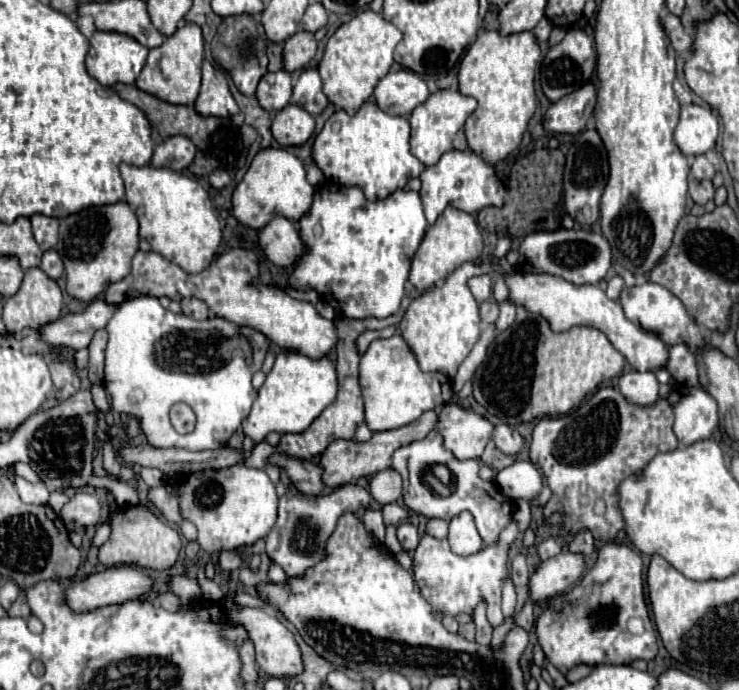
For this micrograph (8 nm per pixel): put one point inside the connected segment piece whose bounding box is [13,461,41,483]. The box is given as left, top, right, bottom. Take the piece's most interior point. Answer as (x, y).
(21, 469)

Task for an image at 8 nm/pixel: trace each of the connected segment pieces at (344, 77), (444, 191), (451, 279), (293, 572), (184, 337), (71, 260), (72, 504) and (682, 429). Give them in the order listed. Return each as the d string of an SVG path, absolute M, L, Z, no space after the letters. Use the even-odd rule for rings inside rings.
M367 9L357 13L351 21L343 23L327 41L325 55L319 63L319 73L323 79L323 91L327 99L355 115L359 107L373 95L373 89L381 77L385 77L393 65L393 51L401 41L401 31L383 19L383 15Z
M449 151L441 157L441 163L435 163L431 167L425 167L425 171L419 175L421 179L421 203L427 217L427 223L433 225L435 219L443 213L447 205L457 207L467 213L477 213L483 207L501 207L505 193L507 193L507 179L503 173L499 173L493 165L487 165L479 155L473 155L471 151Z
M483 259L479 265L465 263L459 269L455 269L441 285L421 293L409 303L399 323L399 329L401 329L401 337L407 341L407 345L415 353L421 371L427 371L427 373L439 371L447 377L455 377L457 367L469 355L469 351L473 349L481 333L479 303L471 295L467 287L467 279L473 275L487 273L489 269L491 269L489 259Z
M289 485L285 495L279 499L279 517L273 531L267 535L267 555L275 565L279 565L289 577L303 577L305 571L317 563L321 563L325 555L325 545L341 515L353 513L359 507L371 507L371 495L359 485L345 485L329 495L321 495L317 499L309 495L301 495L295 485Z
M137 297L119 305L113 319L107 323L109 343L105 349L105 391L111 397L111 407L119 413L131 413L141 421L141 429L153 447L179 447L187 451L207 451L225 447L229 437L239 429L241 421L249 415L251 405L257 397L251 377L261 369L263 357L269 347L269 339L259 331L249 327L229 325L225 319L213 317L209 321L193 321L193 317L175 315L169 309L161 307L157 297ZM233 335L243 337L249 343L249 349L239 353L233 349ZM175 403L187 403L195 415L197 425L191 433L181 435L173 429L169 421L169 409Z
M125 201L89 207L61 219L57 253L65 263L67 293L79 301L93 301L109 283L129 275L131 259L139 249L139 223Z
M77 491L67 505L61 509L61 519L65 521L69 531L79 531L85 527L93 527L101 521L101 503L95 495Z
M691 387L683 391L679 401L673 403L673 411L673 431L683 445L709 439L719 425L717 401L703 387Z

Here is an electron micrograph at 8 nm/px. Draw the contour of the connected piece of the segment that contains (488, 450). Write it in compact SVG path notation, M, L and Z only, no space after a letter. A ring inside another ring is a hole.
M489 441L487 447L485 447L485 451L483 451L483 455L481 455L481 461L483 461L485 465L493 467L493 469L503 469L503 467L511 465L515 459L513 459L511 455L501 453L501 451L495 447L495 443Z

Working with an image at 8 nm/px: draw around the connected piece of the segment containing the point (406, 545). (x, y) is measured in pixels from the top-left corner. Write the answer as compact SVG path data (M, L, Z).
M399 523L399 527L397 527L397 539L399 539L401 547L407 553L413 553L415 547L417 547L417 543L419 543L419 531L411 523Z

